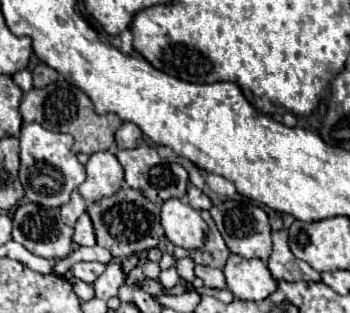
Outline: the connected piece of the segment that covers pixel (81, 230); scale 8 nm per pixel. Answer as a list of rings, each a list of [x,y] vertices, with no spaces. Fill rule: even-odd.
[[[82,214],[74,226],[74,242],[78,242],[80,246],[94,246],[96,244],[96,234],[94,234],[94,226],[88,214]]]

